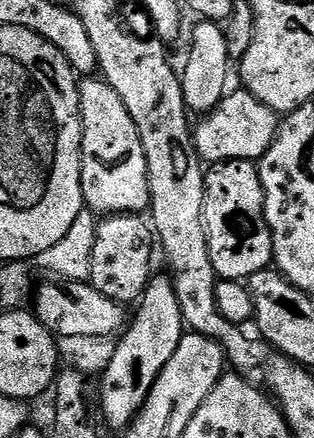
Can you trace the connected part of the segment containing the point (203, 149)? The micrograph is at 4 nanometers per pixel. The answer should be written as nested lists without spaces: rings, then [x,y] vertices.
[[[240,87],[237,90],[237,93],[229,92],[212,110],[197,120],[200,122],[195,122],[192,141],[201,162],[259,162],[276,137],[278,114],[266,107],[266,103],[254,99],[254,95],[250,95],[247,89]]]

